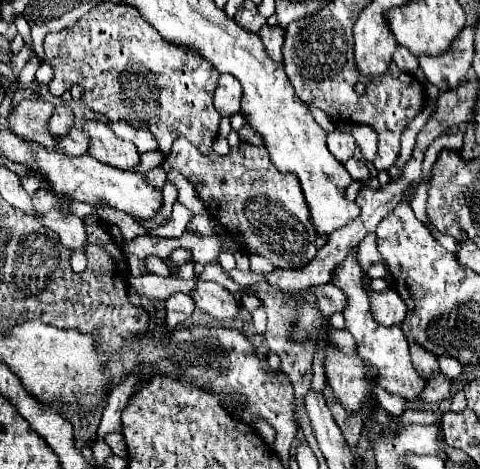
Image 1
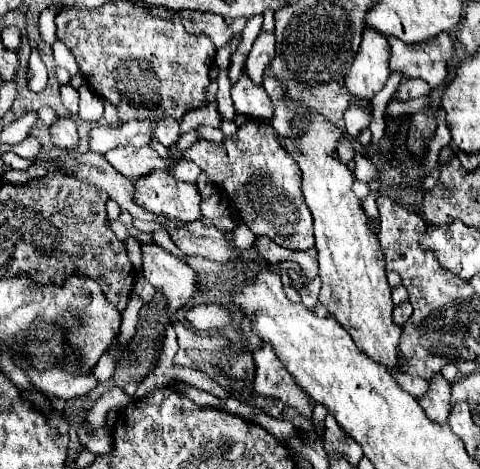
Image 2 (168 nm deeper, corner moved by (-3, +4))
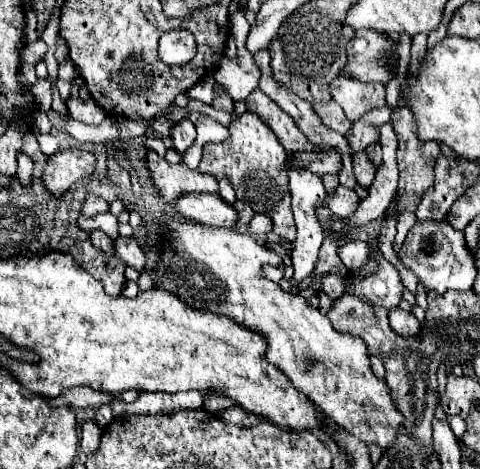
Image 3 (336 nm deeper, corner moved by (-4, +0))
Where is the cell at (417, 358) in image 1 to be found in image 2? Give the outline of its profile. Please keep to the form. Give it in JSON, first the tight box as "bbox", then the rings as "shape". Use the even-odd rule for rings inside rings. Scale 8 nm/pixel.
{"bbox":[419,375,451,425],"shape":[[[435,375],[429,381],[429,393],[419,399],[419,405],[423,407],[425,415],[437,423],[437,425],[447,425],[447,415],[451,413],[451,385],[443,375]]]}

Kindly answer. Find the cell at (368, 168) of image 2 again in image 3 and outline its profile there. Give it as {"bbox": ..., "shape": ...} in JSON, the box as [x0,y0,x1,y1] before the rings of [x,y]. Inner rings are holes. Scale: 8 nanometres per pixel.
{"bbox":[254,49,354,155],"shape":[[[262,49],[254,55],[254,61],[258,63],[262,77],[260,77],[260,89],[272,97],[288,115],[292,115],[292,119],[296,121],[298,129],[306,135],[306,139],[316,147],[326,147],[326,149],[340,149],[344,153],[354,155],[352,147],[348,145],[348,137],[340,135],[338,131],[328,129],[320,117],[314,113],[314,109],[302,101],[300,97],[296,97],[292,91],[280,87],[274,77],[272,77],[272,69],[270,69],[270,51]]]}

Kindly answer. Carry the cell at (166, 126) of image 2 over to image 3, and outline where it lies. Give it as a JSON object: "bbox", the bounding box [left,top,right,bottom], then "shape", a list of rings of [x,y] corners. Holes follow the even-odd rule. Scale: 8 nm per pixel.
{"bbox":[170,121,196,153],"shape":[[[182,121],[182,123],[176,123],[172,129],[170,129],[170,139],[176,147],[178,153],[184,153],[196,139],[196,129],[194,129],[194,123],[192,121]]]}

